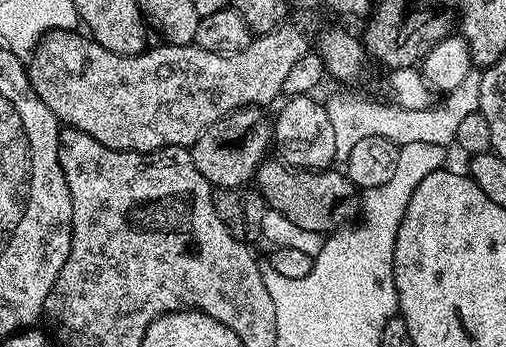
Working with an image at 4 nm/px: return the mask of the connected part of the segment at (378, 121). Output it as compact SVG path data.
M476 68L469 69L466 80L458 84L458 88L447 91L440 103L431 104L420 111L410 111L395 104L388 106L380 102L364 102L350 98L332 98L326 102L330 116L330 124L334 128L334 148L336 157L346 160L350 156L350 148L358 144L358 140L366 140L366 136L382 136L382 140L390 140L394 145L402 147L406 144L438 144L448 148L456 141L456 133L462 120L480 109L480 75Z

